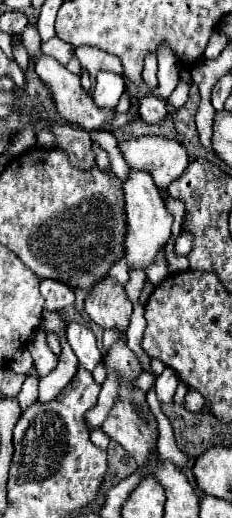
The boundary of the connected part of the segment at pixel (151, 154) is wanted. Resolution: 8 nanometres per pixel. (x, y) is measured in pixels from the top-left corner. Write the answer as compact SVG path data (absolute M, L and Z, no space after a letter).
M137 137L137 139L129 139L129 141L121 141L119 149L121 149L121 153L131 169L147 171L155 179L155 185L163 187L165 191L167 191L167 185L173 183L175 179L179 179L179 175L183 175L187 165L189 165L189 157L187 157L185 147L181 143L177 143L175 139Z

